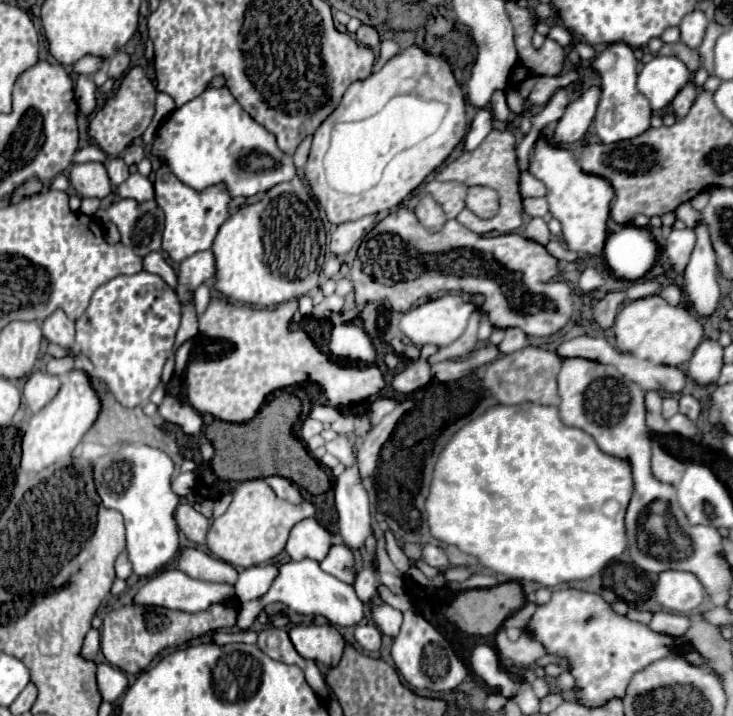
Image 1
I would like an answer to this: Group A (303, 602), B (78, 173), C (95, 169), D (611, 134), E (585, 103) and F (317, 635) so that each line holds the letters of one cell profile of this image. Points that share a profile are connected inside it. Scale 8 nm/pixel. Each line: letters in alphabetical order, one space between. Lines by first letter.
A
B C
D
E
F

